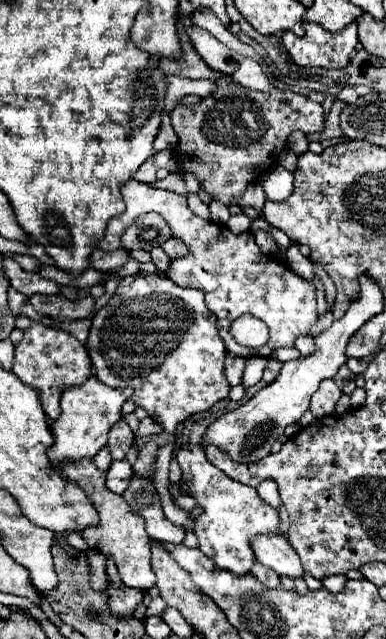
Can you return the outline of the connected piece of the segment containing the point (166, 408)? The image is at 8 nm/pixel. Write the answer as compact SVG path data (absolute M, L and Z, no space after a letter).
M134 273L120 279L108 305L94 315L86 347L96 377L108 387L132 387L134 395L130 401L146 409L150 417L168 433L176 433L178 425L190 415L208 411L214 403L226 399L230 391L224 375L226 349L216 329L216 317L212 317L204 305L204 295L196 289L178 287L174 281L162 275Z

